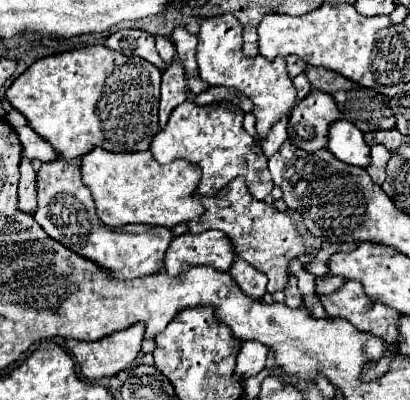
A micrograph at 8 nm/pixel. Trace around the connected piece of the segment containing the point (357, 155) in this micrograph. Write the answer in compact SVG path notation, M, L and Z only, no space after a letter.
M337 120L331 124L327 148L333 152L335 158L339 158L345 164L365 168L367 162L371 160L369 146L363 140L363 132L347 120Z

